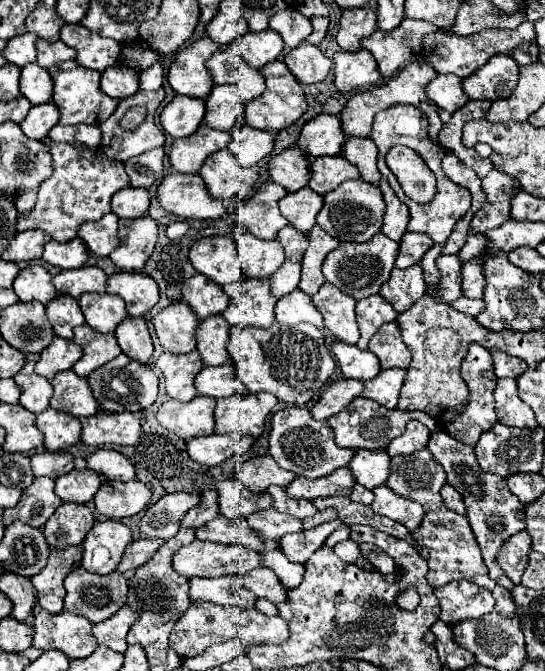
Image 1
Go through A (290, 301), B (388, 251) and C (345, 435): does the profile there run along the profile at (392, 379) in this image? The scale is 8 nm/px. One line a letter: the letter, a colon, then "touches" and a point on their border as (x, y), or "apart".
A: apart
B: apart
C: touches (378, 402)

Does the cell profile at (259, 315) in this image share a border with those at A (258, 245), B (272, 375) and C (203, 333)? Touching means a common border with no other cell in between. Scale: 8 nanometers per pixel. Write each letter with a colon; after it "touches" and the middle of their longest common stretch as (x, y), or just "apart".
A: touches (254, 278)
B: touches (253, 326)
C: touches (225, 319)

